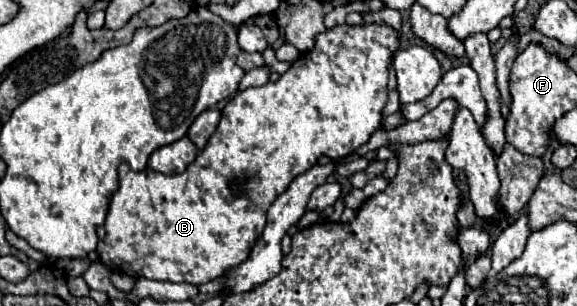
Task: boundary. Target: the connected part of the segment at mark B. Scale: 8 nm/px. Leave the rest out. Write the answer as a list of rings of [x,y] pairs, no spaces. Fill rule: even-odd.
[[[341,24],[335,28],[329,28],[321,34],[317,34],[315,38],[315,48],[311,52],[301,54],[291,68],[281,74],[281,78],[277,82],[267,82],[265,86],[259,88],[247,88],[243,92],[237,92],[227,106],[223,108],[221,114],[221,122],[217,126],[217,132],[211,136],[209,144],[199,152],[199,156],[195,158],[195,162],[183,172],[183,174],[175,174],[175,176],[165,176],[161,172],[155,170],[143,170],[143,172],[133,172],[129,168],[129,164],[121,164],[119,166],[119,190],[113,194],[111,198],[111,206],[105,218],[105,236],[103,240],[97,244],[97,254],[99,260],[111,270],[111,272],[119,272],[119,274],[127,274],[133,278],[151,278],[151,280],[169,280],[169,282],[189,282],[189,284],[205,284],[209,280],[215,280],[223,274],[225,268],[231,266],[239,266],[241,262],[245,262],[249,258],[251,246],[255,244],[255,240],[261,236],[263,228],[265,228],[265,214],[269,210],[269,206],[273,204],[273,200],[277,198],[277,190],[287,190],[287,186],[293,182],[293,178],[297,178],[299,174],[307,172],[311,166],[317,164],[317,160],[321,156],[327,156],[331,160],[339,160],[345,158],[347,154],[351,154],[353,150],[357,150],[359,146],[363,146],[365,142],[369,142],[369,138],[373,136],[375,130],[381,128],[381,120],[383,120],[383,108],[387,104],[387,80],[389,80],[389,66],[393,62],[393,54],[399,50],[399,32],[391,26],[383,26],[383,24],[359,24],[359,26],[351,26],[351,24]]]

